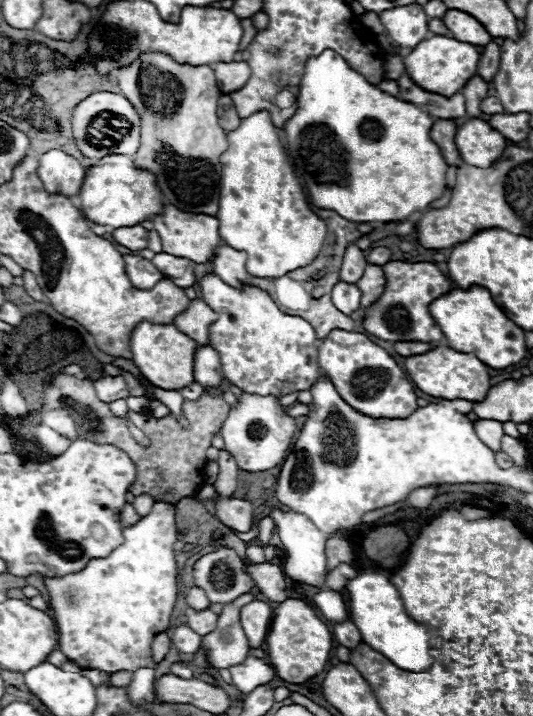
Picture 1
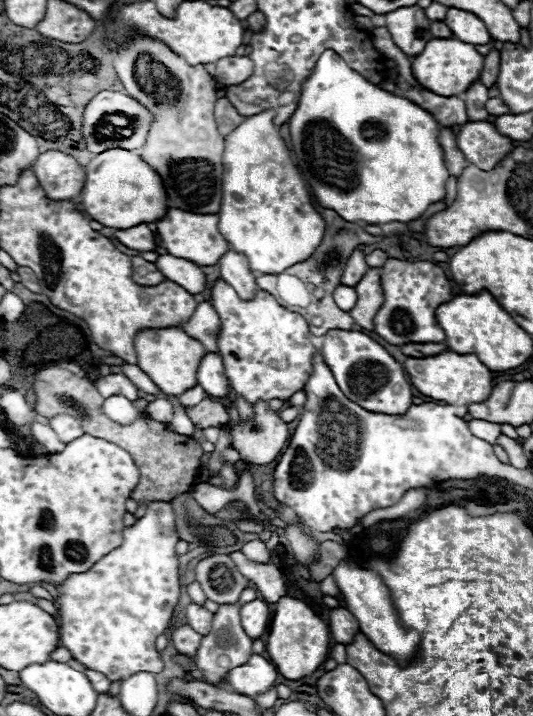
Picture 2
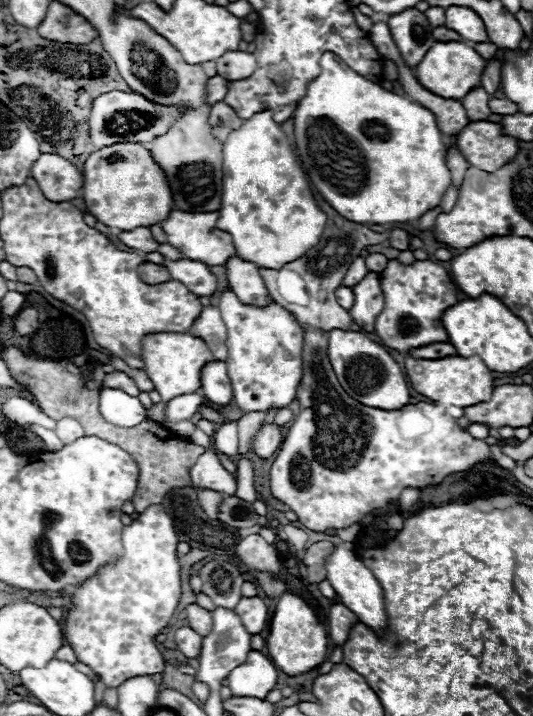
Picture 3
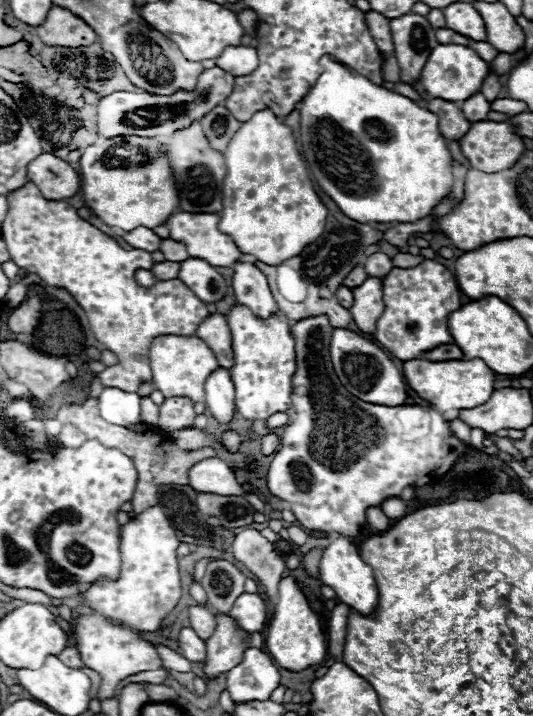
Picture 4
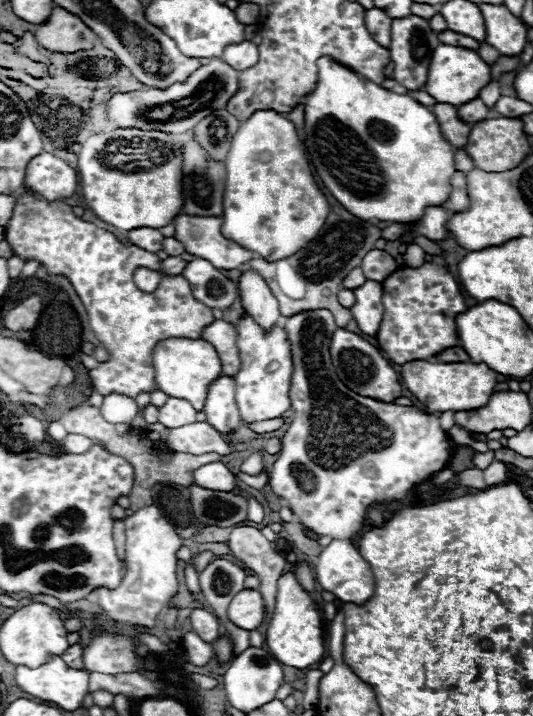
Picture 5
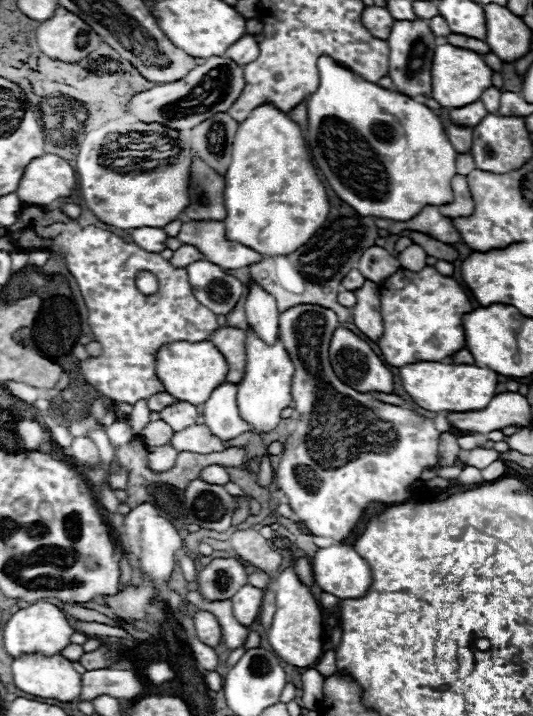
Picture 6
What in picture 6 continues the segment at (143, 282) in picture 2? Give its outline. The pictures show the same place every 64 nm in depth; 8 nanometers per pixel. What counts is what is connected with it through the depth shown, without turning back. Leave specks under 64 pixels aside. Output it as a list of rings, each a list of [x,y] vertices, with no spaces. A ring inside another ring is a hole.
[[[182,246],[174,252],[174,256],[168,262],[176,268],[186,268],[188,264],[192,264],[196,260],[202,260],[202,254],[198,254],[198,250],[194,250],[194,246]]]

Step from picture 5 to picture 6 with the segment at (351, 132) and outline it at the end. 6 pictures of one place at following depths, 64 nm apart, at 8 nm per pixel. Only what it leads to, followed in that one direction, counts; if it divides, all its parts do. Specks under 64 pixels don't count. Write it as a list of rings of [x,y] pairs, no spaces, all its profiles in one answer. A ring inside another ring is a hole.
[[[328,56],[318,58],[318,72],[318,90],[306,98],[306,144],[312,162],[340,200],[360,216],[396,222],[412,220],[424,206],[450,202],[456,150],[434,110],[364,80]]]

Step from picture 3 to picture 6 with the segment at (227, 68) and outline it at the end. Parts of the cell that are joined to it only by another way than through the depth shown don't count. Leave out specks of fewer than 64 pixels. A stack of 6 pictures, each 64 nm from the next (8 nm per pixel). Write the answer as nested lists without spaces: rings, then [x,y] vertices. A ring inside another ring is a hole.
[[[246,34],[238,42],[228,46],[224,56],[234,60],[238,66],[246,66],[246,64],[250,64],[250,62],[254,62],[258,58],[258,42],[256,42],[254,36]]]

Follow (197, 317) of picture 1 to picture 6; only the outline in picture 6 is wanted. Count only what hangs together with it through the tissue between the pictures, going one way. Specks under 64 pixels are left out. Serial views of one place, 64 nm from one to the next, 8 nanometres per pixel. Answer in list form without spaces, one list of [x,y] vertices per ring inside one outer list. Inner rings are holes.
[[[218,326],[210,338],[208,338],[226,358],[228,374],[226,380],[238,384],[244,374],[246,366],[246,350],[244,350],[244,330],[230,328],[230,326]]]

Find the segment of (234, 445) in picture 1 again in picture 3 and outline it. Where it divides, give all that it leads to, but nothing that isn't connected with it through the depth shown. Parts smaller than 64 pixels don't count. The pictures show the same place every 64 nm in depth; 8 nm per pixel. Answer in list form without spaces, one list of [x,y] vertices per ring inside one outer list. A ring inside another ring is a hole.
[[[264,424],[252,438],[252,452],[258,456],[258,458],[270,458],[272,454],[278,452],[280,444],[284,442],[284,434],[280,430],[278,424]]]

